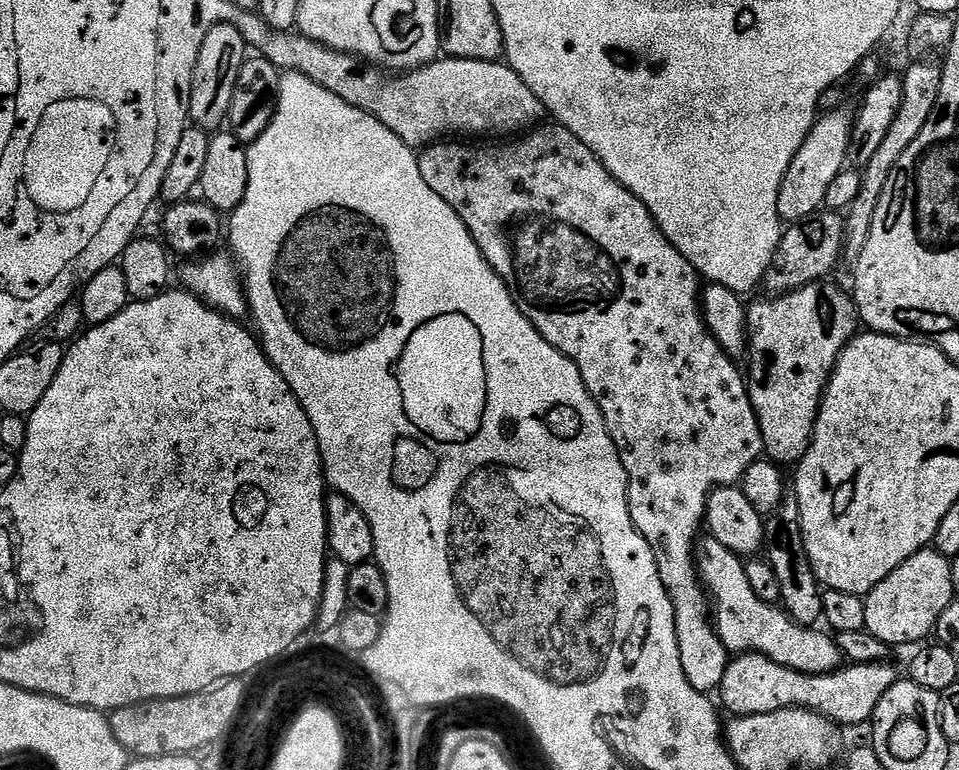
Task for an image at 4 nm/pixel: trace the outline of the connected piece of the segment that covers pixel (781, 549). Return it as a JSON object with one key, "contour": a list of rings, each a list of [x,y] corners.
{"contour":[[[785,491],[778,510],[767,517],[764,525],[766,559],[777,575],[781,605],[789,616],[804,627],[815,627],[822,619],[822,586],[816,577],[802,534],[800,503],[795,491]]]}

